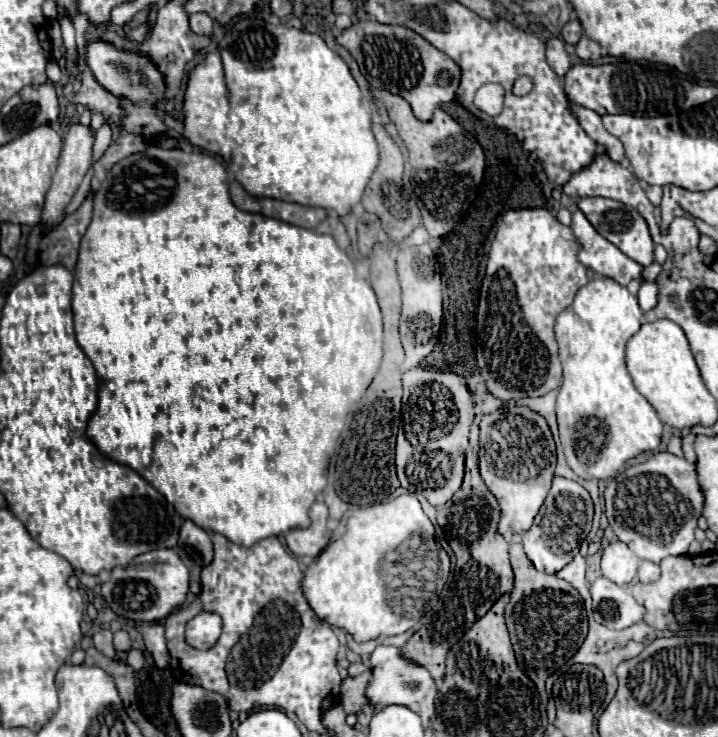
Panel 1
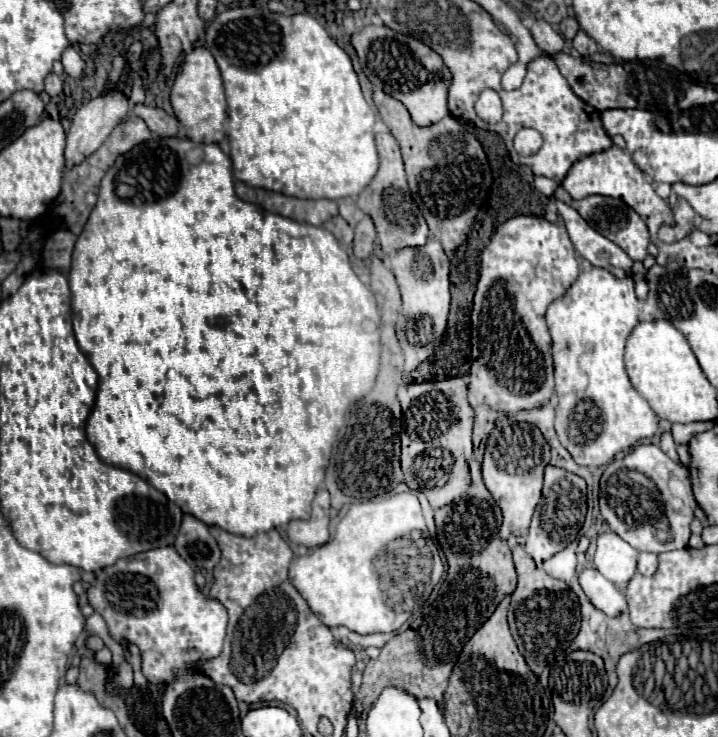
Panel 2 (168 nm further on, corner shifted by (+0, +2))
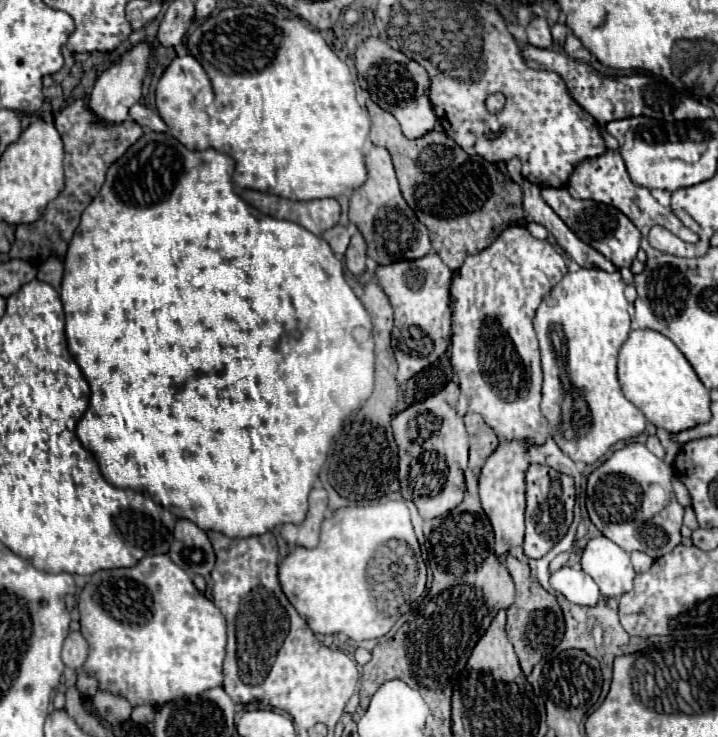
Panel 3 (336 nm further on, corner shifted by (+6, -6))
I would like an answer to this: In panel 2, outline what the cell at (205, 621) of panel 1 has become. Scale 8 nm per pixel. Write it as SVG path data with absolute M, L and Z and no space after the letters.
M154 548L132 558L118 560L116 564L104 568L96 576L96 584L88 590L88 600L96 612L100 612L108 624L110 636L114 640L130 640L142 652L142 672L152 684L172 682L172 668L194 670L200 660L208 660L220 654L226 636L228 614L226 608L206 596L194 584L194 570L174 548Z

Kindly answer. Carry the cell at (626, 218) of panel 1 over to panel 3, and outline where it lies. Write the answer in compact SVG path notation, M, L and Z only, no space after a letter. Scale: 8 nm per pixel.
M542 188L542 198L582 242L606 256L616 268L632 264L640 248L640 230L620 210L594 200L574 200L566 188Z

